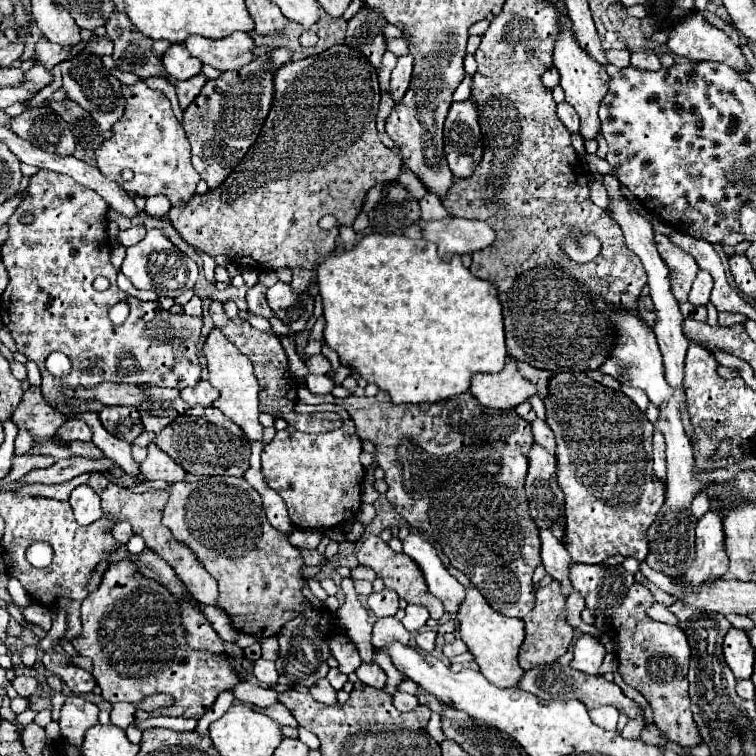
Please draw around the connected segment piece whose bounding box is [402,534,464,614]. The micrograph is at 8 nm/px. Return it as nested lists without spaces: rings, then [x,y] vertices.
[[[410,534],[406,540],[402,540],[402,544],[404,544],[404,552],[422,570],[428,590],[438,600],[442,600],[448,614],[456,614],[458,604],[464,600],[464,586],[446,572],[442,560],[438,558],[438,552],[432,548],[432,544],[426,542],[418,534]]]

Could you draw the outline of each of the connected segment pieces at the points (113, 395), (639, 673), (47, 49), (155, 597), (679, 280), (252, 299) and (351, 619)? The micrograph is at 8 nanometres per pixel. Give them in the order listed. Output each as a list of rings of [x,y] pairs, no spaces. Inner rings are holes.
[[[102,382],[96,388],[66,388],[68,396],[78,396],[78,398],[96,398],[104,406],[140,406],[140,402],[146,400],[146,392],[140,386],[134,384],[112,384],[112,382]]]
[[[634,582],[628,590],[624,602],[618,606],[618,610],[610,616],[610,628],[614,632],[614,638],[618,640],[618,672],[622,674],[624,682],[632,688],[636,688],[652,706],[654,724],[662,734],[680,744],[682,748],[694,748],[702,744],[702,738],[694,726],[692,712],[690,712],[690,700],[688,700],[688,662],[690,662],[690,646],[688,638],[680,628],[654,622],[646,610],[654,604],[654,596],[650,590]]]
[[[42,36],[42,38],[36,42],[36,54],[34,54],[34,58],[38,58],[38,60],[50,70],[50,68],[54,68],[58,62],[66,60],[66,58],[70,56],[72,48],[74,48],[74,46],[58,46],[58,44],[54,44],[54,42],[50,42],[48,38]]]
[[[124,558],[120,562],[112,562],[102,576],[100,588],[86,596],[80,606],[82,618],[82,634],[72,640],[72,646],[80,656],[92,660],[92,676],[102,690],[102,698],[108,702],[128,702],[138,704],[140,700],[154,694],[168,694],[174,698],[172,706],[158,708],[154,712],[136,710],[136,718],[150,716],[184,716],[184,718],[202,718],[202,714],[214,704],[216,696],[222,690],[232,688],[238,678],[232,672],[226,654],[206,654],[204,650],[194,650],[186,642],[186,632],[182,626],[182,616],[178,610],[178,600],[170,590],[166,590],[160,582],[154,582],[134,566],[132,560]]]
[[[656,234],[654,242],[656,242],[656,248],[658,248],[662,260],[670,268],[670,282],[672,282],[674,298],[678,302],[686,302],[690,286],[698,272],[698,264],[694,260],[694,256],[686,254],[682,248],[672,244],[670,238],[664,234]]]
[[[256,284],[248,290],[246,302],[248,302],[248,312],[252,312],[254,316],[262,316],[268,320],[274,318],[274,310],[270,310],[270,306],[266,304],[266,288],[262,284]]]
[[[342,578],[340,588],[346,594],[346,602],[337,611],[339,622],[345,625],[346,635],[356,644],[360,658],[366,664],[372,664],[374,662],[374,646],[370,642],[372,624],[368,620],[368,612],[356,596],[352,578]]]

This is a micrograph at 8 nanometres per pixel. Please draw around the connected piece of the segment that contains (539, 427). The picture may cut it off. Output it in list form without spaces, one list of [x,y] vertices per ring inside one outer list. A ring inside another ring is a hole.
[[[536,418],[536,420],[532,422],[532,434],[534,434],[534,440],[536,440],[540,446],[544,446],[550,454],[554,454],[554,448],[556,448],[554,434],[552,434],[550,426],[548,426],[544,420]]]

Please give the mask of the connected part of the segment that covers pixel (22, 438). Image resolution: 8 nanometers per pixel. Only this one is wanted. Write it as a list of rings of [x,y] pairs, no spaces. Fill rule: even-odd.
[[[30,386],[22,402],[12,414],[12,422],[18,426],[18,436],[16,436],[16,454],[40,454],[40,456],[52,456],[56,460],[60,458],[70,458],[70,456],[86,456],[86,458],[102,458],[102,452],[92,444],[92,442],[62,442],[58,438],[58,430],[62,428],[62,414],[58,414],[52,406],[48,406],[40,394],[38,386]]]

